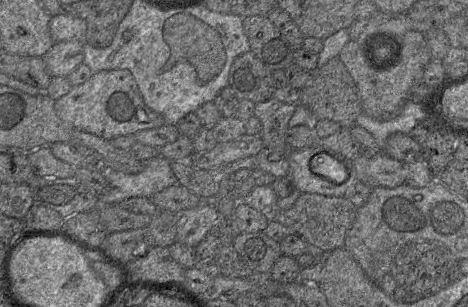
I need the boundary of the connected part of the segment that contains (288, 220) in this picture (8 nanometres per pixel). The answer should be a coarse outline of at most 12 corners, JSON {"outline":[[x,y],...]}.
{"outline":[[301,193],[271,219],[330,253],[357,209],[345,197]]}

